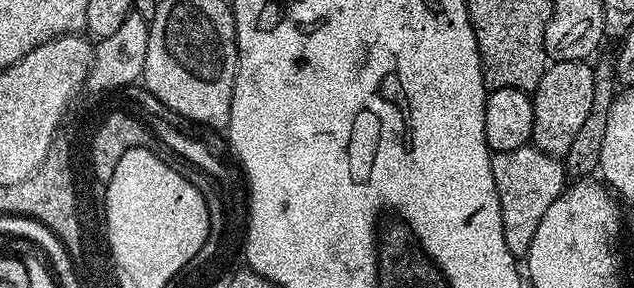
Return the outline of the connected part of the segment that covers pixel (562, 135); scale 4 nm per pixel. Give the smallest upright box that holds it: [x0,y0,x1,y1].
[531,60,595,158]

